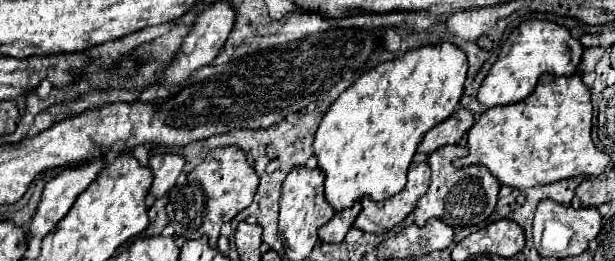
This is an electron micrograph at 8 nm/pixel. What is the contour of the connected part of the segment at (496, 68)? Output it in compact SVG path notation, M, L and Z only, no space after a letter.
M524 20L518 28L512 30L508 40L504 42L498 60L492 64L488 76L484 78L478 100L486 106L504 106L524 100L534 92L534 86L542 74L556 74L556 76L568 76L578 72L580 60L572 58L570 48L570 30L564 26L558 26L548 20Z

